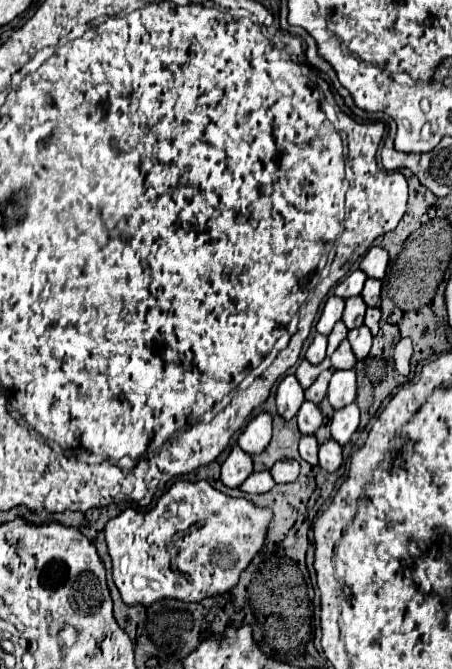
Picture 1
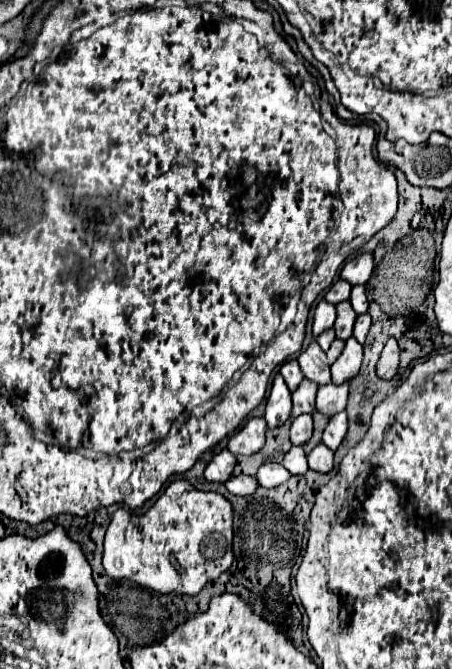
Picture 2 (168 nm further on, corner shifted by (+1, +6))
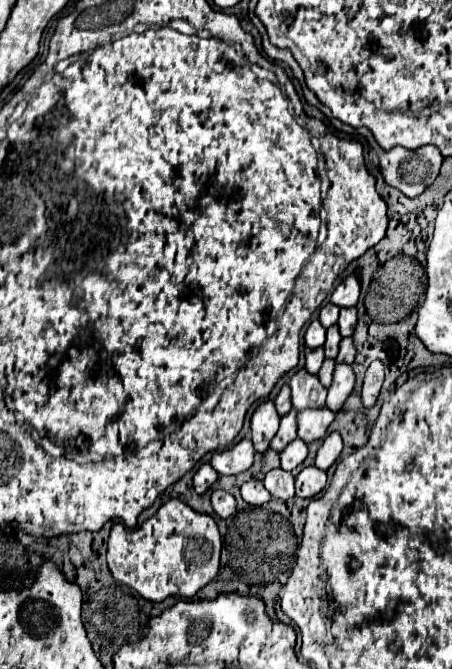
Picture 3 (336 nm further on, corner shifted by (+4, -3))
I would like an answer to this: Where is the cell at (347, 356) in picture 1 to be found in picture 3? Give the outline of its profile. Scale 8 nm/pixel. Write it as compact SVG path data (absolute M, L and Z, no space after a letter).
M327 358L327 360L323 362L321 370L319 370L319 378L321 378L321 382L323 382L325 386L329 386L329 384L331 384L331 376L333 376L333 368L335 368L335 360Z

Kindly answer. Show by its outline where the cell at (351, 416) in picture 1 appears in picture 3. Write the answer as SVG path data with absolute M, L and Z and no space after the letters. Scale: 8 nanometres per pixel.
M331 432L331 434L323 440L323 444L321 444L319 452L317 452L315 466L321 468L321 470L327 470L327 468L339 458L341 450L343 450L343 442L341 442L339 432Z

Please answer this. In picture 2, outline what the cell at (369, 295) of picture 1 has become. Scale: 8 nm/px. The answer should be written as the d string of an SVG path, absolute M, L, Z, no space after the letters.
M356 285L352 287L352 293L350 293L350 305L354 309L356 315L362 315L368 311L368 299L366 299L366 287L362 285Z

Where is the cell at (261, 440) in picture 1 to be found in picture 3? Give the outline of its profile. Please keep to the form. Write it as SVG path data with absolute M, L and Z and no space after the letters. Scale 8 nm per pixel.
M243 438L233 448L213 454L211 466L219 474L241 474L251 468L253 456L255 456L255 448L253 448L251 438Z

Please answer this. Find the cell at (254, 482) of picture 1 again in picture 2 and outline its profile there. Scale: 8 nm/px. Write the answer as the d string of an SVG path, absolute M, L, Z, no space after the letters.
M248 475L232 477L232 479L228 479L224 485L226 485L228 493L238 495L238 497L248 497L248 495L252 495L254 489L258 487L258 485L256 485L256 479L254 479L254 477L248 477Z

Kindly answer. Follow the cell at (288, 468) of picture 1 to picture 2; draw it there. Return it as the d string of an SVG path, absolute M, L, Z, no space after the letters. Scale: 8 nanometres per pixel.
M266 463L258 469L256 473L256 481L260 487L266 487L266 489L272 489L272 487L278 487L282 485L284 481L290 479L290 473L280 465L280 463Z

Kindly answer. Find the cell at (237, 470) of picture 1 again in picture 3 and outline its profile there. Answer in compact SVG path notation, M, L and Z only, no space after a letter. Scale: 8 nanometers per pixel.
M209 462L201 464L201 466L199 466L199 470L197 470L197 472L195 472L195 476L193 476L195 492L197 492L197 494L205 494L217 478L219 478L219 474L213 470L213 466L209 466Z

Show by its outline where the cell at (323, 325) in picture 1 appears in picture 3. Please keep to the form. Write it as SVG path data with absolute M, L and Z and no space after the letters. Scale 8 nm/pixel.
M313 320L311 324L309 324L309 328L307 328L307 332L305 332L305 344L309 346L309 348L319 348L319 346L323 346L323 342L325 342L325 328L323 328L323 324L319 322L319 320Z

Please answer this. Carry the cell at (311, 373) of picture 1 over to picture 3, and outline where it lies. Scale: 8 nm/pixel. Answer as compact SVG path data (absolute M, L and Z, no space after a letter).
M283 384L277 398L275 398L275 406L277 406L277 412L283 416L291 410L291 390L289 390L289 384Z

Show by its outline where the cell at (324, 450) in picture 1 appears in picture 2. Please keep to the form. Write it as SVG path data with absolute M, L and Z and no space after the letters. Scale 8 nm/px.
M316 445L308 455L308 467L318 473L328 473L334 463L334 453L326 445Z

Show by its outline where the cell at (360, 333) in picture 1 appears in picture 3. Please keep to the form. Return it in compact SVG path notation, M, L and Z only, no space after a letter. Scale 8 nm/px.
M337 364L335 374L333 374L333 382L331 382L329 394L327 394L327 408L331 408L333 412L341 410L343 402L353 392L353 386L355 386L353 366L351 364Z

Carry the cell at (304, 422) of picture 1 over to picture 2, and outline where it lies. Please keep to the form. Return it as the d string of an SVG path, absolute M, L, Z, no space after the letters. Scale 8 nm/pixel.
M300 415L292 419L290 441L292 445L304 445L312 437L312 415Z

